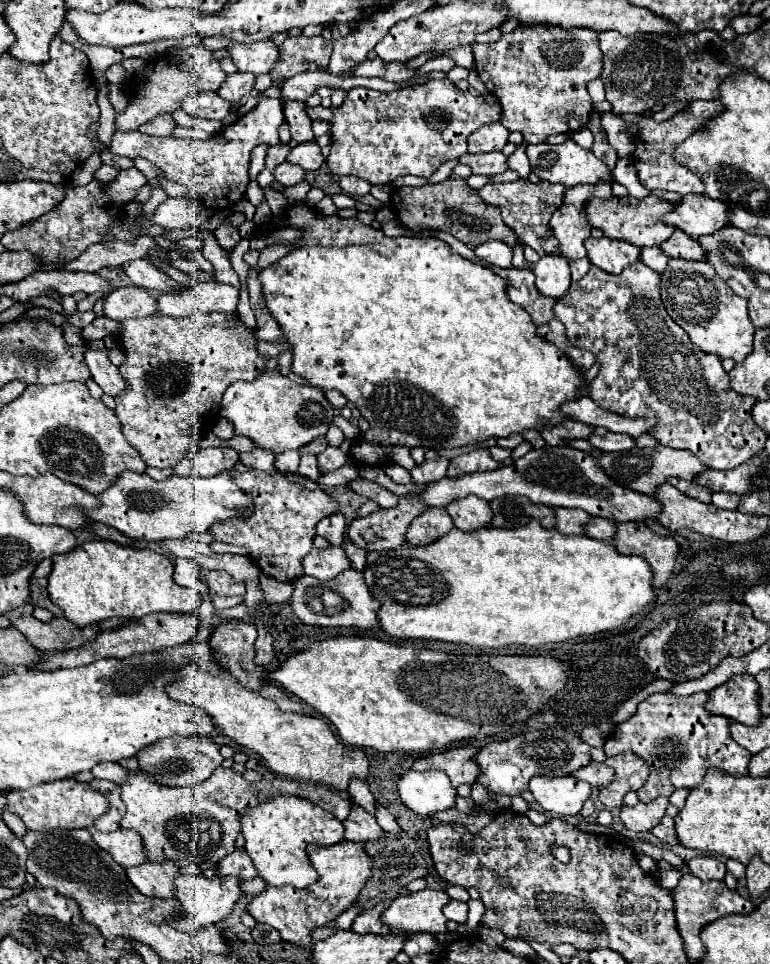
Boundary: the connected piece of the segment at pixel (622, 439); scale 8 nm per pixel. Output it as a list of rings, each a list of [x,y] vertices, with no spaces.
[[[606,433],[604,437],[590,435],[588,441],[592,447],[596,447],[600,451],[626,451],[626,449],[634,447],[634,439],[630,435],[622,435],[622,433]]]

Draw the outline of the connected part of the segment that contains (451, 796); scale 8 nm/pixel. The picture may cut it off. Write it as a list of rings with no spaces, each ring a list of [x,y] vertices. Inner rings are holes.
[[[406,771],[398,781],[398,793],[402,803],[420,815],[454,807],[456,799],[456,789],[450,785],[448,775],[440,771]]]

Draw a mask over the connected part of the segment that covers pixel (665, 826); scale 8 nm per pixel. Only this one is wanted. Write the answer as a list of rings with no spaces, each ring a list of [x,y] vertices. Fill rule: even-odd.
[[[670,805],[668,811],[666,811],[666,817],[660,821],[660,825],[656,825],[652,829],[652,835],[658,837],[664,845],[676,845],[678,843],[676,841],[676,831],[674,831],[674,817],[676,817],[676,813],[678,813],[678,809]]]

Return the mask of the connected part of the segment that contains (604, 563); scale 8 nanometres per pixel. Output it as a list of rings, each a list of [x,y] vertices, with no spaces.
[[[530,521],[524,527],[518,529],[496,529],[496,527],[482,527],[474,531],[460,531],[452,529],[444,537],[432,541],[430,545],[420,545],[420,547],[402,547],[394,551],[380,551],[380,553],[368,553],[366,569],[364,569],[364,579],[370,589],[370,593],[382,603],[378,609],[378,621],[384,633],[390,637],[398,639],[436,639],[436,641],[452,641],[452,643],[464,643],[480,649],[498,649],[506,647],[512,643],[520,645],[544,645],[544,643],[558,643],[566,639],[574,639],[580,635],[592,635],[608,629],[616,629],[624,625],[634,613],[638,613],[646,603],[652,601],[654,591],[652,591],[652,571],[648,569],[648,563],[642,557],[630,557],[630,555],[620,555],[612,549],[612,545],[590,539],[586,535],[564,535],[556,529],[544,529],[538,521]]]

